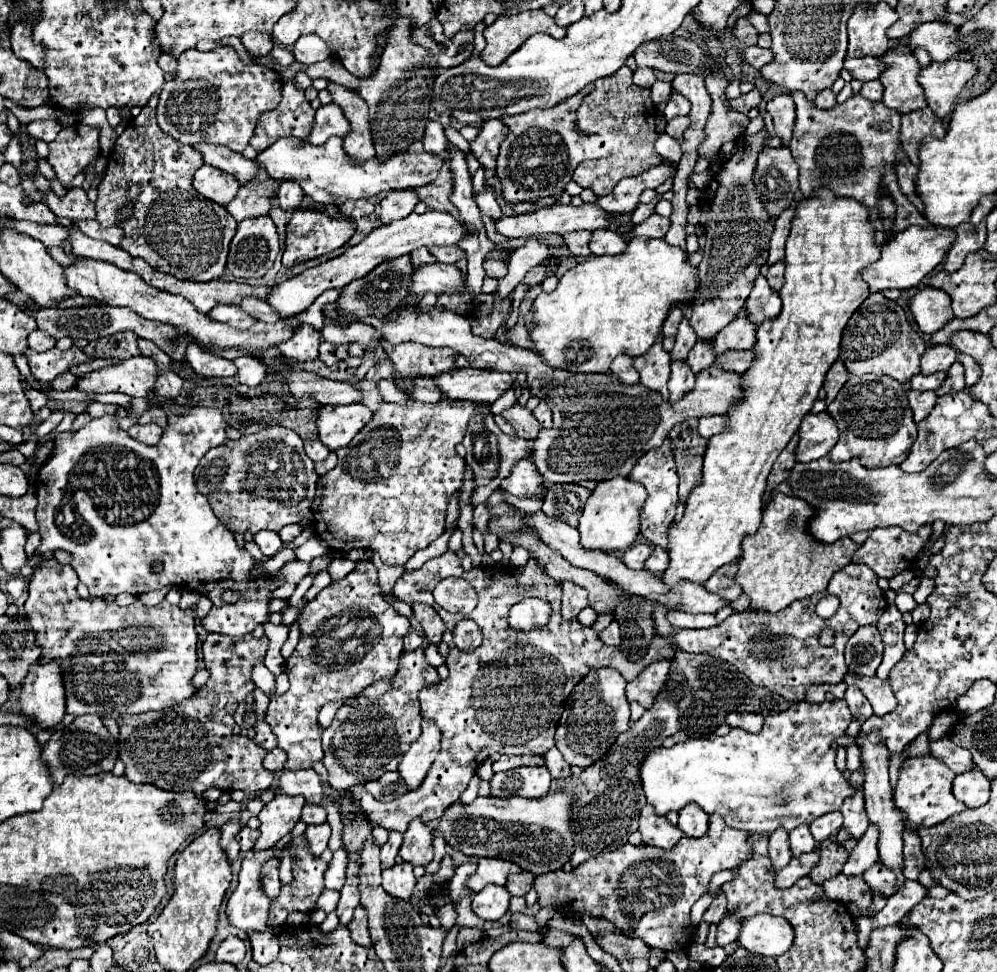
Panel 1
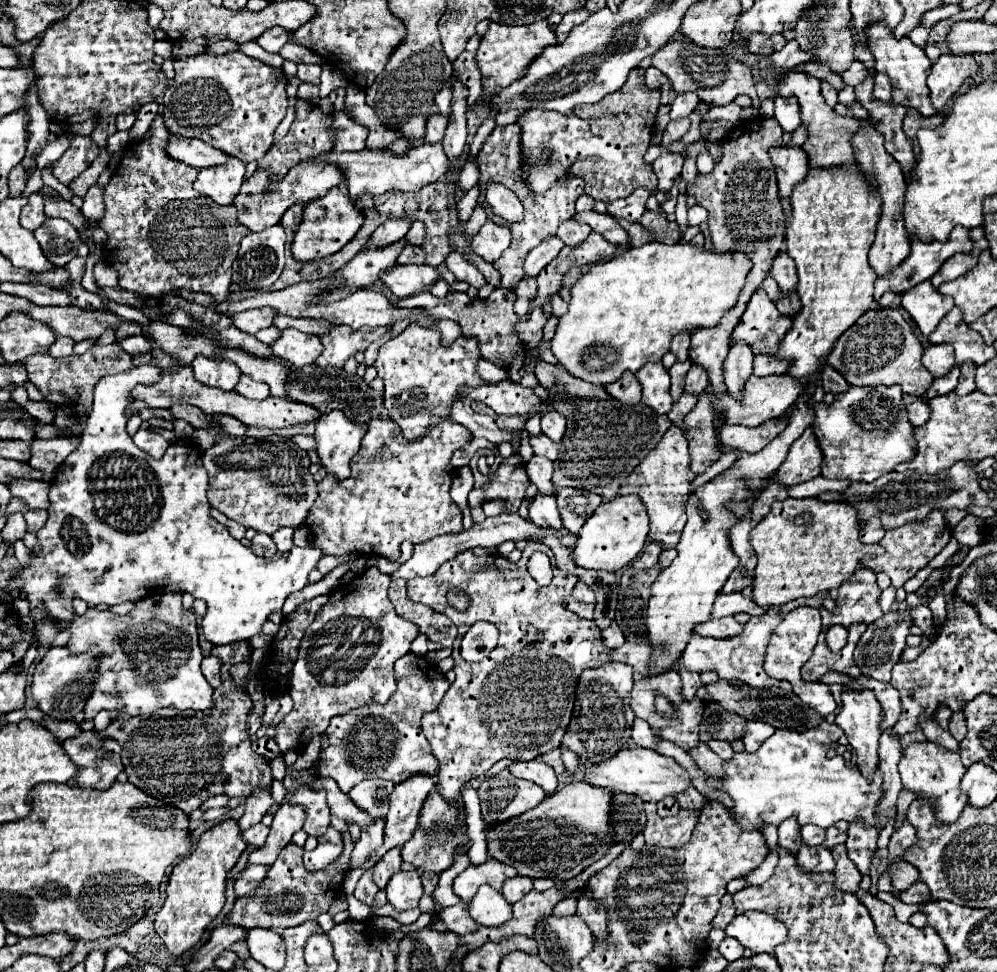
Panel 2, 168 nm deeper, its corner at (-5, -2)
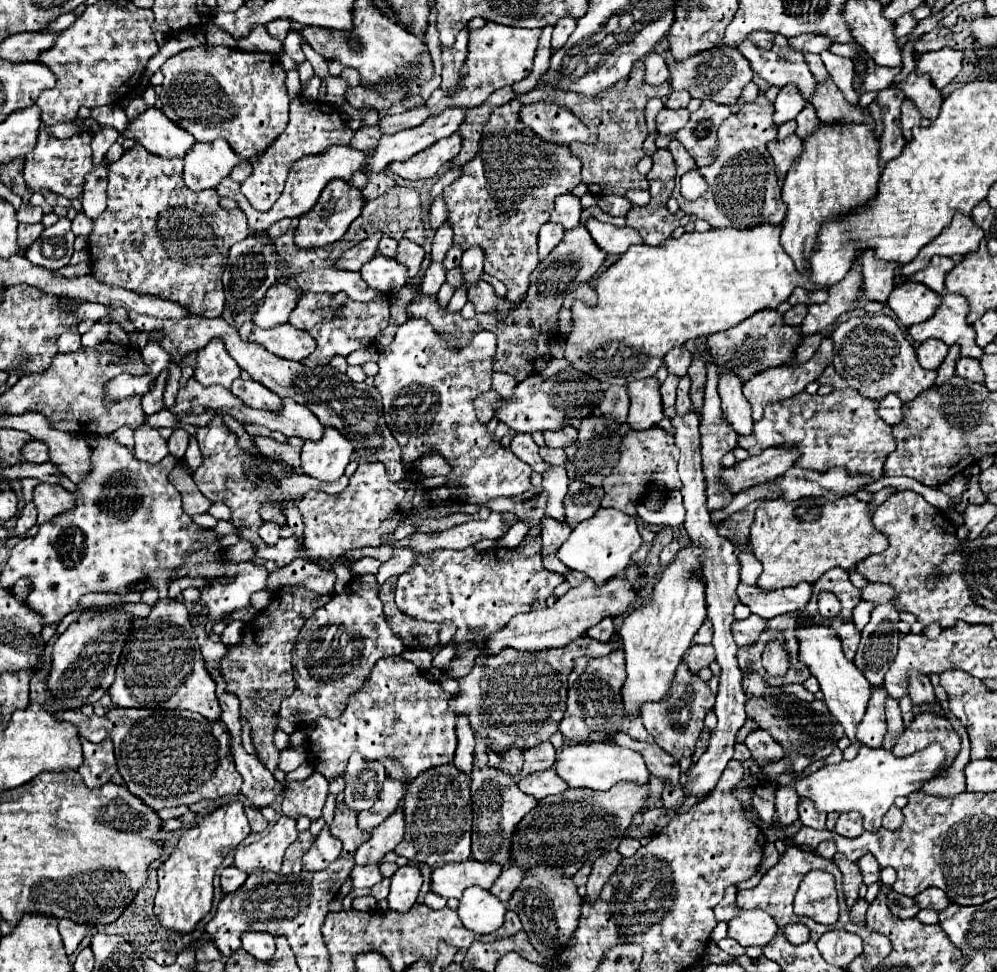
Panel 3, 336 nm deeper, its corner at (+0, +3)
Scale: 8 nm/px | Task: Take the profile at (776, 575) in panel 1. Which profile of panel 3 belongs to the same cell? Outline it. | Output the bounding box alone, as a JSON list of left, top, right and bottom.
[751,497,889,591]

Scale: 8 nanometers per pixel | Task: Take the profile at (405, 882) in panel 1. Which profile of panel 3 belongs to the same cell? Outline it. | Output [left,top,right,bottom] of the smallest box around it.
[387,865,423,913]

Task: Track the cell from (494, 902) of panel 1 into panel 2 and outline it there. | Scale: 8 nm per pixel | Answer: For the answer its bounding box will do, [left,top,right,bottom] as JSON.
[470,884,512,926]

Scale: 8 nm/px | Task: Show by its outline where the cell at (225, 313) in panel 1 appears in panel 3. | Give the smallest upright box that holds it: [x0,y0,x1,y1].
[253,283,301,329]

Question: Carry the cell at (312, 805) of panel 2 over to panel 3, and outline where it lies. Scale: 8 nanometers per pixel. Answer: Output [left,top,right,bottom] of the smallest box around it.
[281,771,327,821]

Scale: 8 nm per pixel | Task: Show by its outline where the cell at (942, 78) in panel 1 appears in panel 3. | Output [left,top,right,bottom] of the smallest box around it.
[915,49,963,89]

